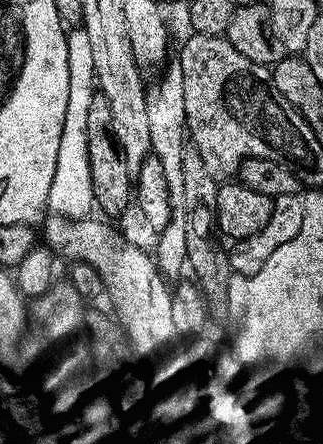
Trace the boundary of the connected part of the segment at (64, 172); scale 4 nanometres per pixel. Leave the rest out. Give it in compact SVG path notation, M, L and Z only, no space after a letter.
M73 28L67 34L67 112L61 119L59 136L59 158L53 162L51 192L47 196L47 210L50 215L64 219L88 219L94 209L93 185L91 184L91 160L87 156L87 111L95 93L95 56L91 56L91 43L84 28Z

